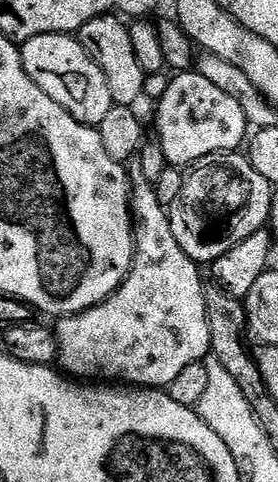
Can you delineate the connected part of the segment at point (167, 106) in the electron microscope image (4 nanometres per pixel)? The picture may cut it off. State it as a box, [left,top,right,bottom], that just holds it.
[154,70,249,169]

